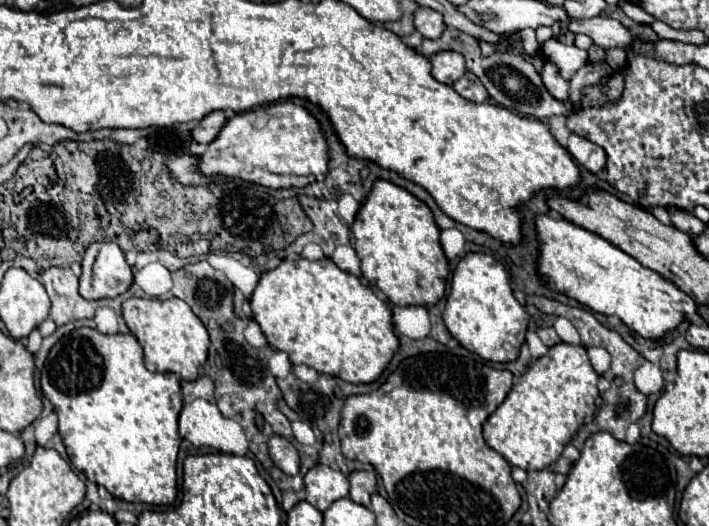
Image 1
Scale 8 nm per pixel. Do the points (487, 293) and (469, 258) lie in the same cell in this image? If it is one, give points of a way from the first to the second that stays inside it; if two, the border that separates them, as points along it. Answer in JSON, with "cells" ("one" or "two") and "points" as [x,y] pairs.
{"cells":"one","points":[[482,288]]}

